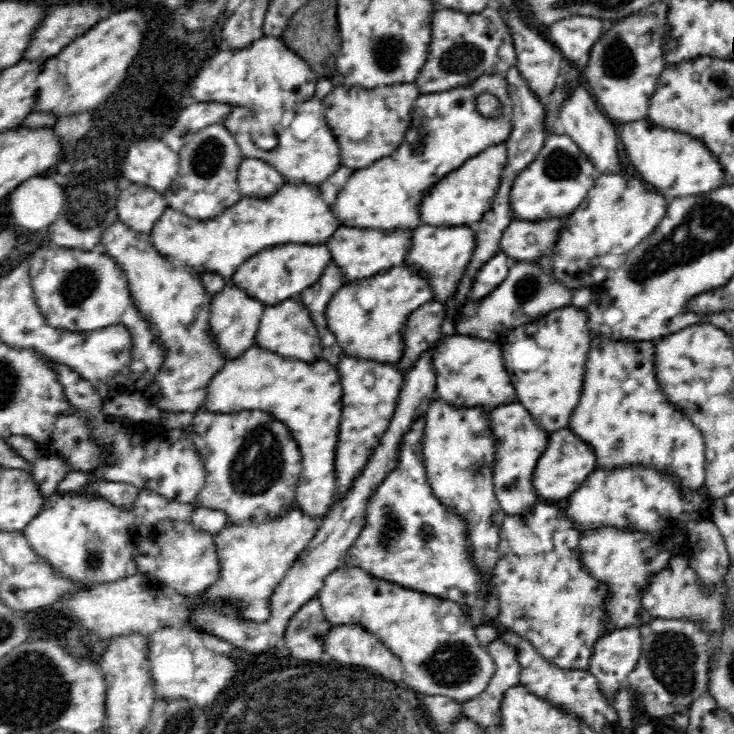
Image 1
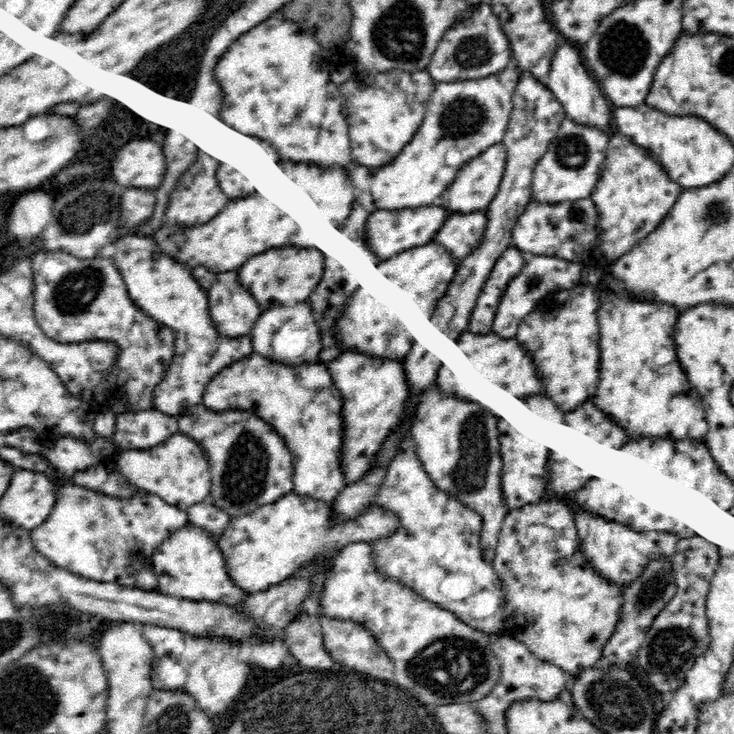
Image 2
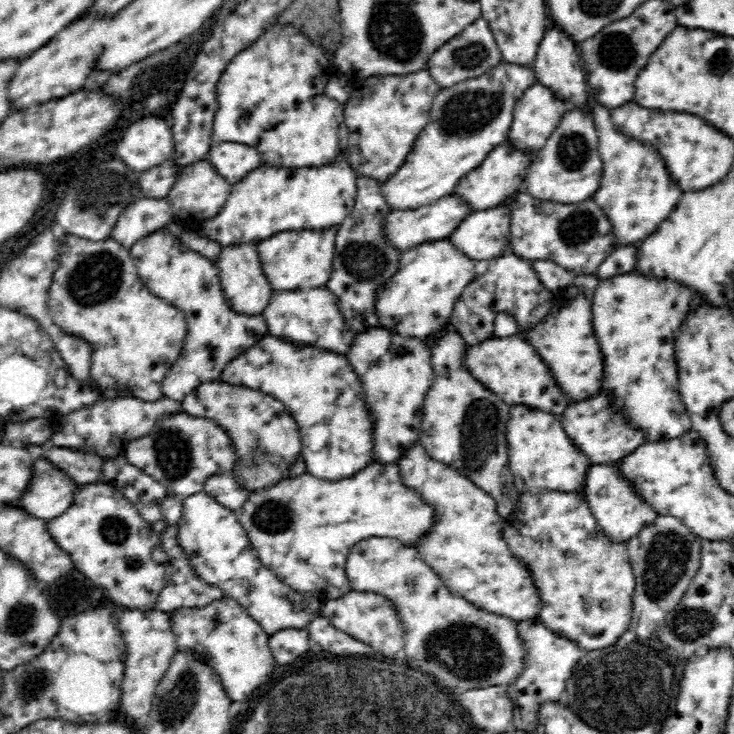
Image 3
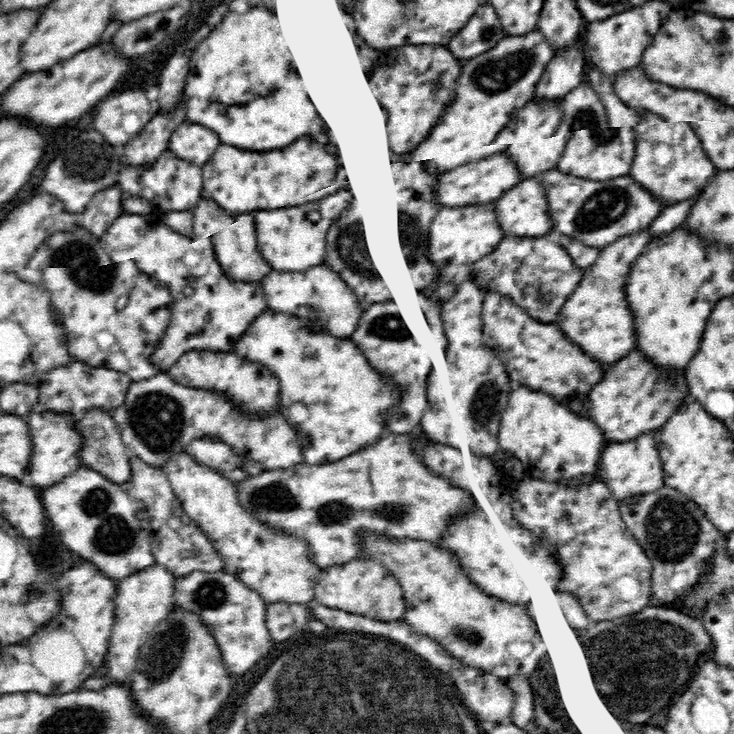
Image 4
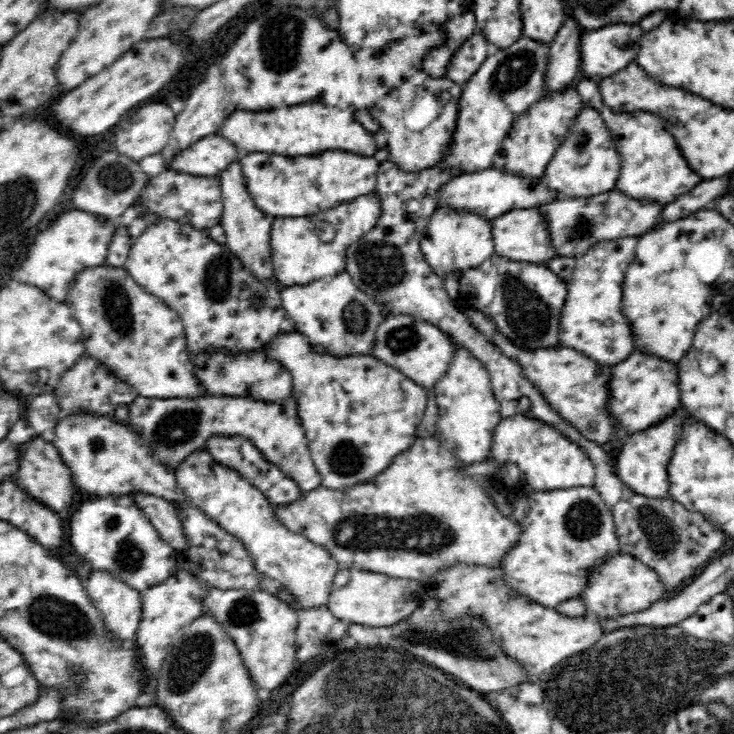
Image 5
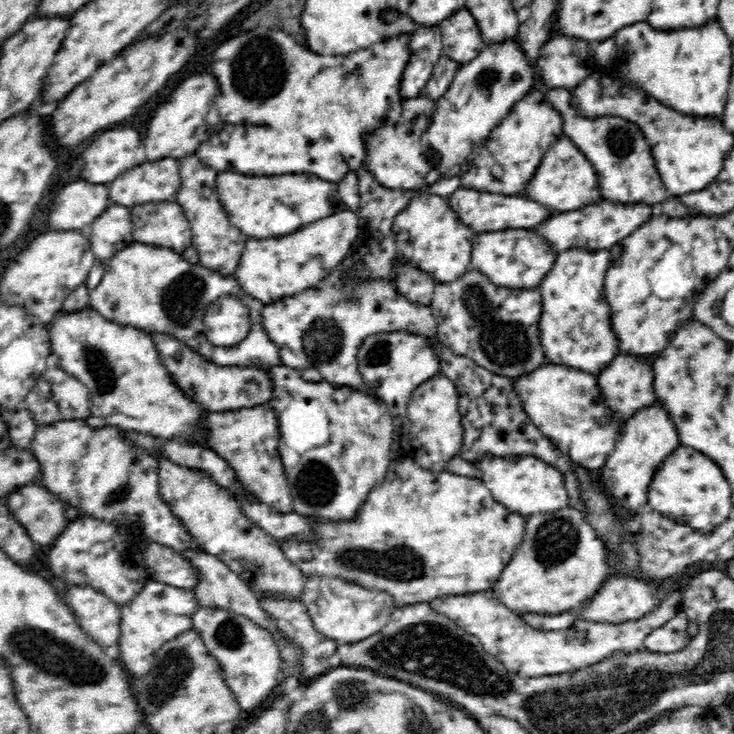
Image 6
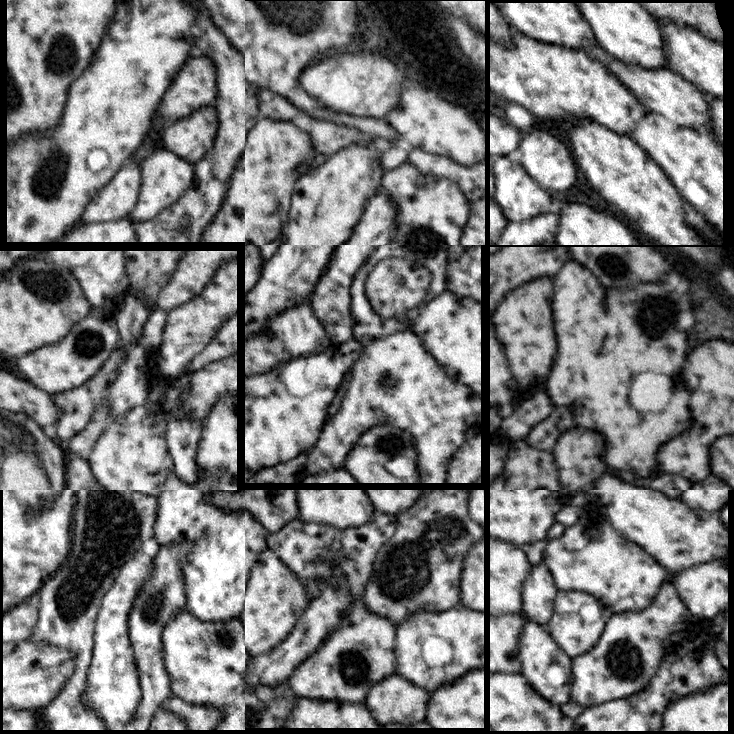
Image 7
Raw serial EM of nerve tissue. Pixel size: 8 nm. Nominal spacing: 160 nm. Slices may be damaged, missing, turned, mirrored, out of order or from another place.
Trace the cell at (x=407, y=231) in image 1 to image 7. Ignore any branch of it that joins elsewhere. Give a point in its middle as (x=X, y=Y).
(x=537, y=598)

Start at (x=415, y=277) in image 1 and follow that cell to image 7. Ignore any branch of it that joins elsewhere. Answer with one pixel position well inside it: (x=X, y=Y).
(x=517, y=502)

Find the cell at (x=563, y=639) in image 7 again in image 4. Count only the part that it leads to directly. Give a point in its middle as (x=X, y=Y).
(x=603, y=148)

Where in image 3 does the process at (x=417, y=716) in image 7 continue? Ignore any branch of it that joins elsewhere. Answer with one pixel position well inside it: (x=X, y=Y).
(x=598, y=426)

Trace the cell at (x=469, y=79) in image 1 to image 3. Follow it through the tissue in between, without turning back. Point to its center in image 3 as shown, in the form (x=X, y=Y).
(x=474, y=52)

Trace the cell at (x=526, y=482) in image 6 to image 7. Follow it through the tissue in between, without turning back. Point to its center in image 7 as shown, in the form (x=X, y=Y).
(x=274, y=598)

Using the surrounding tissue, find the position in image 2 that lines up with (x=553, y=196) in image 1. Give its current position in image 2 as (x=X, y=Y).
(x=558, y=189)

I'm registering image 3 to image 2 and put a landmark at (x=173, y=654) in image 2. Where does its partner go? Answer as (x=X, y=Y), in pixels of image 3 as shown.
(x=182, y=642)

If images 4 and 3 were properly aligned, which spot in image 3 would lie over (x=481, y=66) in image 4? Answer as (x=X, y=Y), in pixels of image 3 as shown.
(x=470, y=87)

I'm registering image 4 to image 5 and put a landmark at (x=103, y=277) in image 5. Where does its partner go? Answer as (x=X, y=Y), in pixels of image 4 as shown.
(x=73, y=257)

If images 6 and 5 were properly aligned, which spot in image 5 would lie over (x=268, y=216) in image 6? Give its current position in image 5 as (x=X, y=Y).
(x=301, y=191)

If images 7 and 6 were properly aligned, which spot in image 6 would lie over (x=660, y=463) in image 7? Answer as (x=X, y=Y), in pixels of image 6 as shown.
(x=422, y=82)

